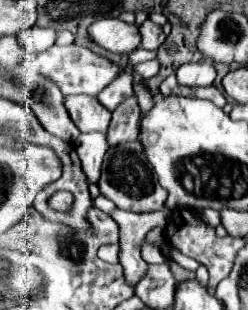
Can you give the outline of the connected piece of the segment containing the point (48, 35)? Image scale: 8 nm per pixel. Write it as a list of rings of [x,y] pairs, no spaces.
[[[34,25],[20,33],[20,43],[28,53],[40,53],[56,43],[56,31]]]

